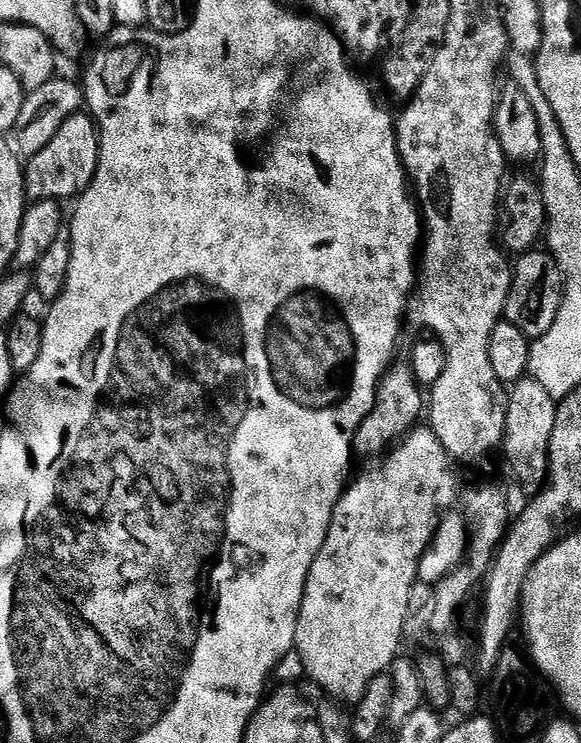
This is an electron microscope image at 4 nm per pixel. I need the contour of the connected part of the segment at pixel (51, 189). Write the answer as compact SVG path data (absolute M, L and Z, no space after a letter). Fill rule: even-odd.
M87 111L75 112L58 126L54 138L24 164L24 190L33 201L60 196L79 197L94 178L100 161L100 134Z

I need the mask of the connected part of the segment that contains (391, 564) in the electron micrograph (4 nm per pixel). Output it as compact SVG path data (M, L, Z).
M428 426L412 428L384 458L377 468L362 473L360 480L353 484L351 481L340 493L326 538L310 566L296 623L294 652L304 665L307 679L329 692L333 701L345 700L348 706L355 706L370 682L385 675L392 661L401 655L404 615L408 612L412 583L415 585L418 580L420 558L431 543L438 517L448 510L443 508L458 500L454 460Z

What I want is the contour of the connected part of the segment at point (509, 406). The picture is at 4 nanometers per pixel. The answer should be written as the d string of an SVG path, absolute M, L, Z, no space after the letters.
M531 378L516 381L507 393L502 452L508 455L513 478L528 494L539 492L547 481L550 434L554 434L557 407L557 401L553 400L550 394L546 394L546 390L542 390L537 380Z

